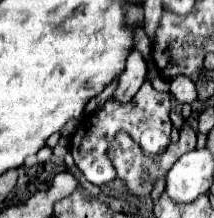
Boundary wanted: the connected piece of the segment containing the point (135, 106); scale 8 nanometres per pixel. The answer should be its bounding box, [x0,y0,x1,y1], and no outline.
[69,82,173,186]

